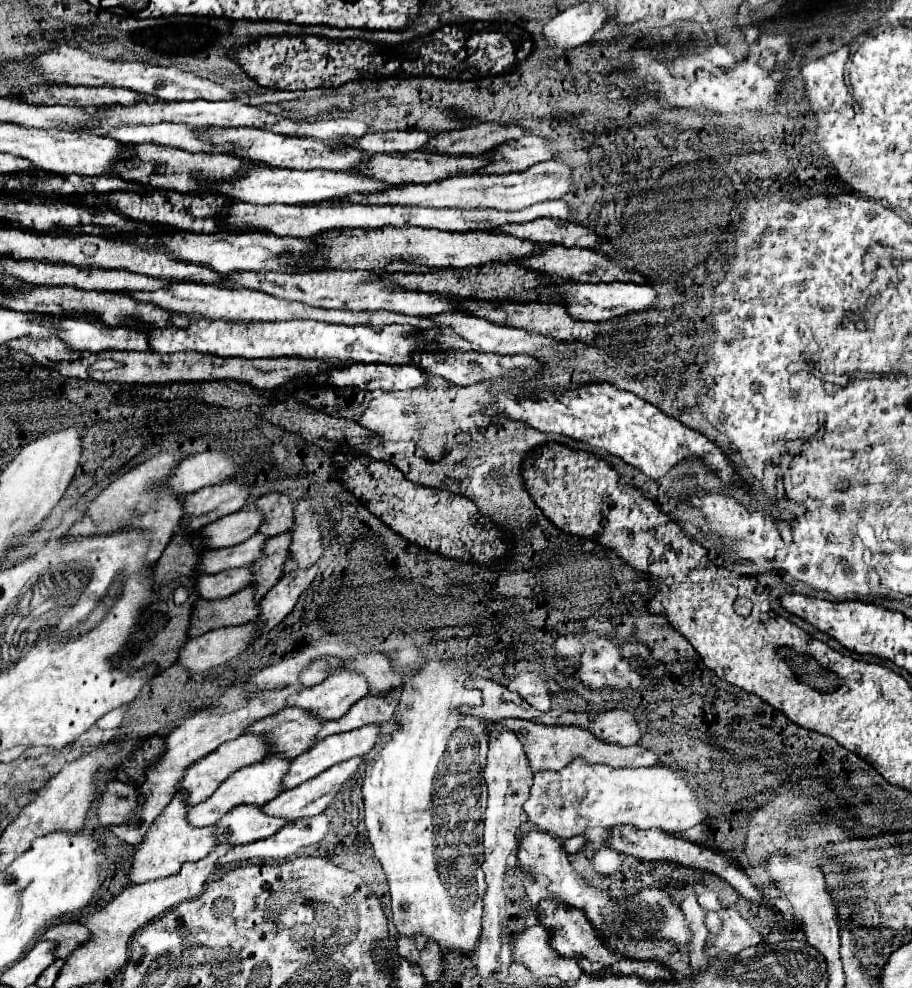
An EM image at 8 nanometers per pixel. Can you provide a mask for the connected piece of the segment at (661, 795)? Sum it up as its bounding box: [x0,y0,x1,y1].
[524,760,708,840]

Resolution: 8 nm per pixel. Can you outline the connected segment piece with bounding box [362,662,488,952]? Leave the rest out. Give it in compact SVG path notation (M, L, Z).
M430 662L412 678L408 678L400 692L400 704L394 712L396 728L392 732L392 738L388 744L384 744L384 748L376 754L376 758L366 762L364 768L362 798L364 798L366 828L374 854L388 876L392 896L392 922L398 934L416 940L418 950L422 950L428 944L428 940L432 940L446 950L472 952L478 946L482 934L482 916L484 916L482 898L486 894L486 886L482 886L484 880L482 866L472 864L470 866L474 868L472 872L468 870L468 866L464 866L462 860L458 860L452 870L438 868L438 852L434 852L434 848L438 848L438 828L434 828L434 816L432 816L434 812L430 812L430 800L434 800L434 788L432 788L434 776L438 776L438 764L442 764L442 756L446 756L446 748L450 748L452 736L458 732L466 732L466 736L478 736L478 740L488 740L488 736L484 734L486 722L482 718L452 712L454 706L460 704L478 706L482 702L480 692L470 692L464 688L468 676L470 674L464 670L462 664L450 666L442 662Z

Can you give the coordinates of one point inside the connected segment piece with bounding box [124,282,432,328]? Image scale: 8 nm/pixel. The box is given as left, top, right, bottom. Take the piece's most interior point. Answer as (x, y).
(214, 302)

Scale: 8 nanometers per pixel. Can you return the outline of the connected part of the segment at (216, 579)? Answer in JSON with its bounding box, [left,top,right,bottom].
[194,568,252,600]

